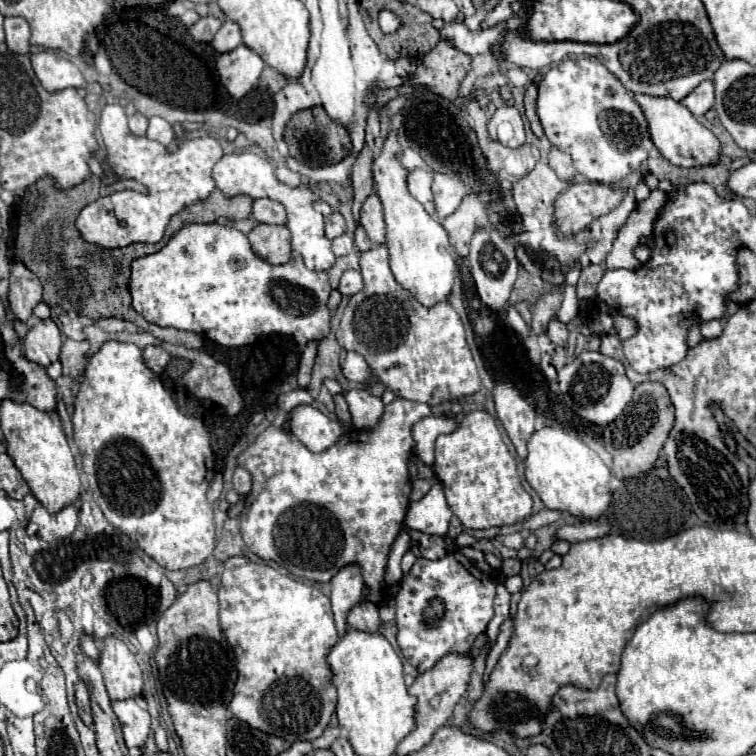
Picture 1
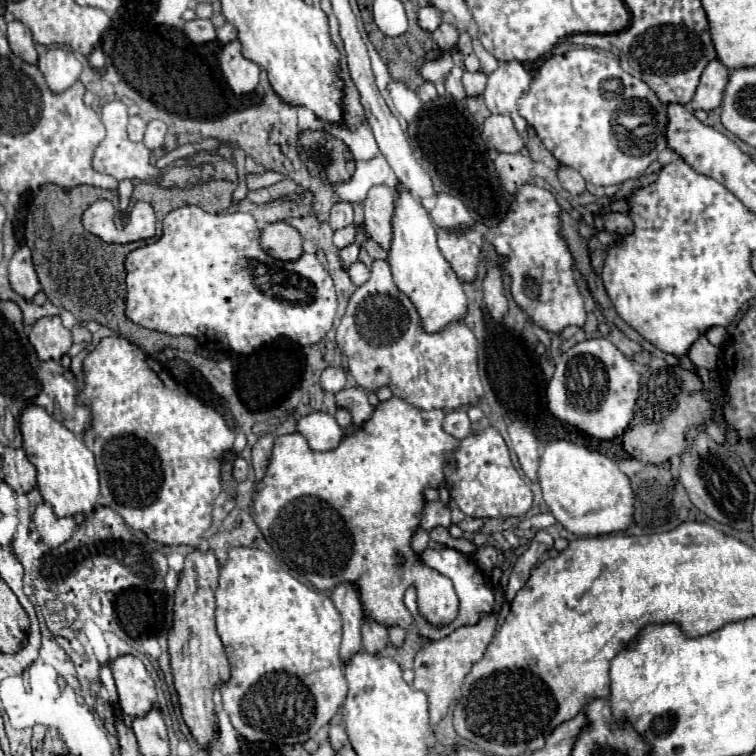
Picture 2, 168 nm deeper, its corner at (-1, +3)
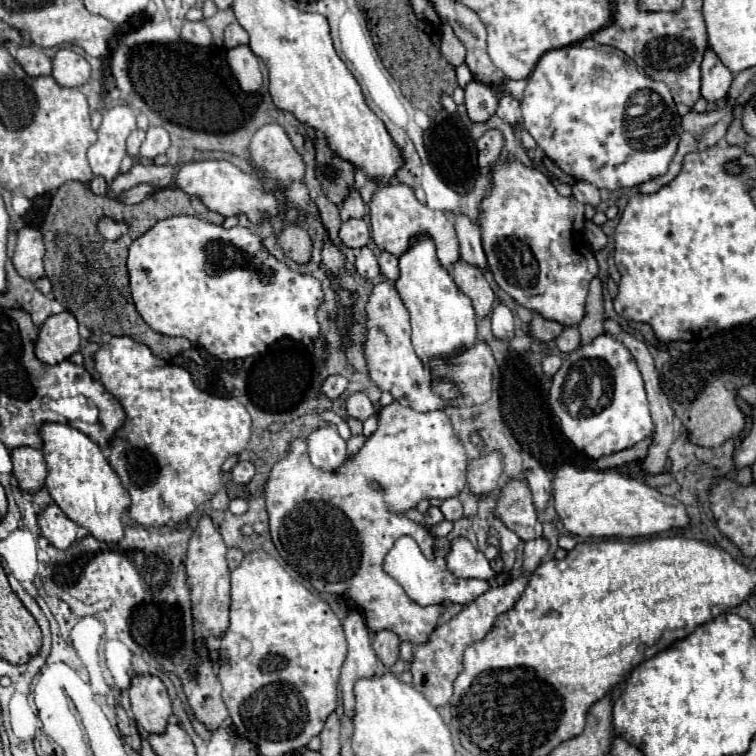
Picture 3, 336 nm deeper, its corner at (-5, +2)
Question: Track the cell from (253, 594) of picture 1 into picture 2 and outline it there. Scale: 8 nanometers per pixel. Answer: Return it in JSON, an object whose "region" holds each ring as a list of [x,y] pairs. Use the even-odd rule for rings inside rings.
{"region":[[[232,548],[220,570],[216,626],[232,668],[232,676],[220,686],[220,694],[224,710],[238,734],[246,740],[304,744],[332,720],[346,698],[348,682],[340,660],[342,620],[327,593],[316,592],[273,553],[256,548]]]}

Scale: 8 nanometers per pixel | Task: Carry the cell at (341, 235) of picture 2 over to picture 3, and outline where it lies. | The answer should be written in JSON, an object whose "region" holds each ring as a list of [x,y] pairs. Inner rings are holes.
{"region":[[[348,219],[342,223],[342,229],[340,229],[340,239],[344,245],[348,247],[364,247],[370,239],[370,229],[366,225],[364,219]]]}

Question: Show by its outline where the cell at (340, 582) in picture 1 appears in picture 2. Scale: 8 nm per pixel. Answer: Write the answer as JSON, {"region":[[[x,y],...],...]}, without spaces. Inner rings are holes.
{"region":[[[340,582],[332,588],[330,598],[334,606],[338,608],[342,622],[344,622],[344,636],[342,636],[342,646],[340,646],[340,656],[342,662],[346,662],[354,652],[362,650],[362,638],[360,638],[360,624],[364,620],[364,610],[360,596],[350,582]]]}

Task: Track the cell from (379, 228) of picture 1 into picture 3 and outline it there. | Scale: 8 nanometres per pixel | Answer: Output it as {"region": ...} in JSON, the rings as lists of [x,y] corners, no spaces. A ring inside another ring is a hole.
{"region":[[[402,183],[382,185],[374,193],[374,197],[372,197],[372,203],[370,203],[370,221],[372,221],[372,237],[374,237],[374,241],[378,245],[378,249],[382,249],[382,251],[388,251],[388,253],[400,257],[404,251],[408,251],[412,247],[412,243],[416,241],[416,237],[428,235],[436,243],[436,257],[438,257],[438,261],[440,261],[442,267],[448,269],[450,265],[454,265],[456,261],[460,261],[460,247],[456,243],[456,229],[452,227],[452,219],[446,217],[446,213],[442,213],[442,211],[434,211],[428,205],[422,205],[414,197],[414,191],[408,185],[402,185]]]}

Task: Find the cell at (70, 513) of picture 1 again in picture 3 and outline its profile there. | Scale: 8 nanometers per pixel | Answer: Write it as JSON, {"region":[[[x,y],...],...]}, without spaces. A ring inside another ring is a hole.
{"region":[[[50,503],[44,513],[38,515],[38,525],[42,535],[58,549],[68,549],[76,541],[78,525],[70,521],[56,503]]]}

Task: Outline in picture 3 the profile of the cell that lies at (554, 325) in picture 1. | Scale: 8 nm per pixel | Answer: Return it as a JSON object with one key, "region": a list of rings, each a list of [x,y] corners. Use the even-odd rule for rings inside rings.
{"region":[[[514,155],[492,167],[492,187],[480,201],[478,219],[490,271],[516,303],[566,327],[582,321],[588,285],[598,275],[596,257],[584,243],[584,223],[584,203],[562,197],[538,167],[526,167]]]}

